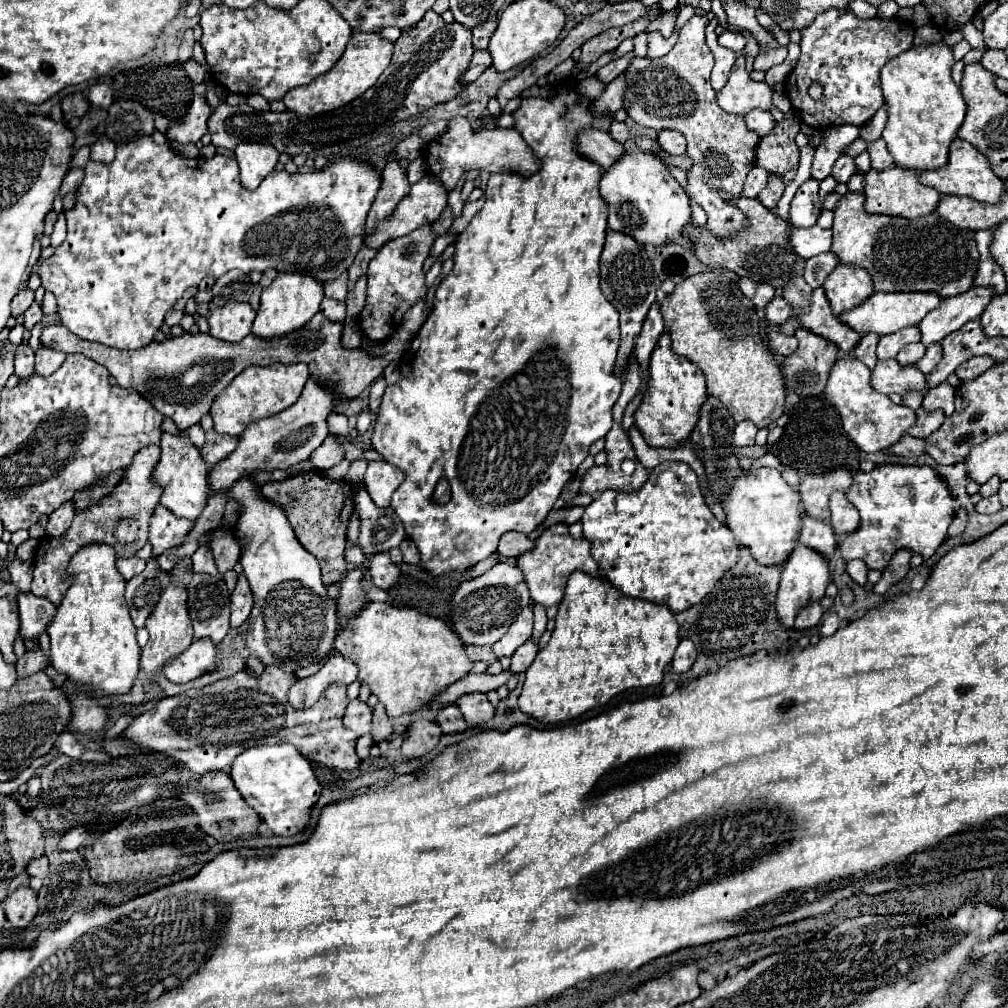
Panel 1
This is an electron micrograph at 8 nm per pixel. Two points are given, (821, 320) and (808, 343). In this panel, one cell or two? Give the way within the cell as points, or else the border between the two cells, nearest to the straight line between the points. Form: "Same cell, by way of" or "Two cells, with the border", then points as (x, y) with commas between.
Two cells, with the border (800, 328), (807, 329), (807, 331), (834, 343), (841, 353)

